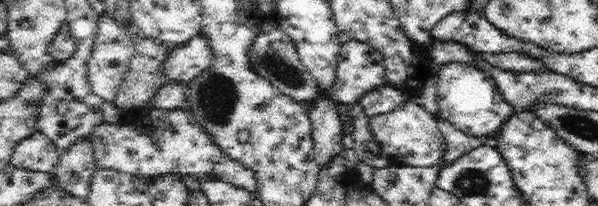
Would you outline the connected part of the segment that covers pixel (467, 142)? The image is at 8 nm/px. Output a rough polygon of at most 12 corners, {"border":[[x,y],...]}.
{"border":[[444,119],[438,123],[454,162],[478,147],[497,145],[501,131],[469,135]]}

